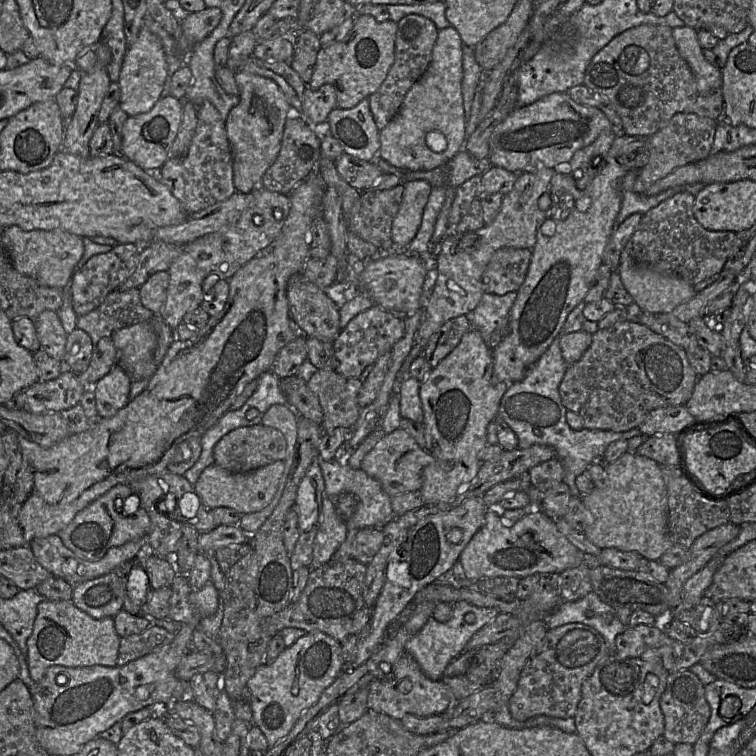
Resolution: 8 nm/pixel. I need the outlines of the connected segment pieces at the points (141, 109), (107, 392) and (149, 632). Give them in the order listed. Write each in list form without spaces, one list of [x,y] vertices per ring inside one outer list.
[[[143,26],[136,41],[127,48],[120,75],[120,103],[121,109],[128,116],[136,116],[148,112],[161,98],[168,73],[165,51],[160,38]]]
[[[116,365],[92,387],[99,419],[111,419],[127,406],[132,382],[130,376]]]
[[[151,624],[143,632],[120,639],[117,666],[136,660],[164,644],[171,634],[164,628]]]

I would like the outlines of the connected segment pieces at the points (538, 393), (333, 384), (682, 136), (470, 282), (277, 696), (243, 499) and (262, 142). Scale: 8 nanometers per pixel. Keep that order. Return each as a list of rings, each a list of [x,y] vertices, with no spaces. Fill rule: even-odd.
[[[560,336],[555,338],[540,358],[527,368],[523,380],[510,384],[503,395],[498,415],[509,425],[518,438],[518,448],[526,449],[533,445],[551,446],[556,451],[563,469],[565,483],[575,497],[581,497],[576,486],[576,478],[583,474],[590,464],[603,462],[606,448],[618,440],[629,440],[641,435],[638,428],[626,432],[585,429],[574,431],[567,423],[567,409],[561,401],[559,386],[568,367],[562,355]]]
[[[318,369],[306,383],[318,397],[325,433],[337,428],[354,428],[361,412],[357,397],[363,383],[359,378],[347,378],[333,370]]]
[[[693,113],[675,114],[666,126],[647,137],[648,161],[640,169],[633,185],[633,191],[643,194],[648,187],[665,178],[675,169],[708,157],[716,128],[717,121],[711,118],[700,117]]]
[[[539,167],[536,172],[518,174],[517,179],[516,179],[511,191],[508,192],[507,194],[503,195],[501,208],[500,208],[497,216],[495,217],[495,219],[493,220],[492,223],[486,224],[486,225],[484,225],[483,227],[481,227],[480,229],[478,229],[474,232],[467,232],[467,233],[475,233],[476,236],[472,237],[470,239],[467,239],[463,242],[459,242],[456,246],[453,246],[450,250],[442,249],[438,253],[437,257],[435,258],[435,269],[436,269],[435,284],[434,284],[433,291],[431,293],[430,298],[427,300],[427,302],[425,304],[423,304],[423,317],[422,317],[421,323],[420,323],[418,330],[417,330],[417,334],[416,334],[416,338],[415,338],[415,344],[417,344],[418,346],[421,346],[421,347],[425,347],[427,345],[430,337],[436,331],[438,331],[445,322],[447,322],[448,320],[450,320],[452,318],[461,316],[461,315],[467,315],[467,316],[470,317],[470,314],[476,308],[476,306],[478,305],[478,303],[479,303],[479,301],[480,301],[480,299],[481,299],[481,297],[484,293],[484,290],[483,290],[483,287],[482,287],[482,281],[481,281],[483,272],[484,272],[487,264],[489,263],[492,255],[498,249],[501,249],[503,247],[532,249],[534,247],[536,240],[537,240],[537,230],[538,230],[538,228],[547,218],[551,217],[551,207],[548,210],[543,211],[539,208],[538,201],[539,201],[539,198],[541,197],[541,195],[543,195],[545,193],[549,193],[550,180],[552,178],[552,176],[555,174],[555,172],[556,172],[556,170],[554,168]]]
[[[319,631],[308,632],[297,639],[293,645],[286,647],[275,661],[269,665],[262,664],[247,682],[252,710],[252,723],[264,734],[268,749],[285,737],[301,714],[315,704],[323,690],[328,687],[343,671],[341,644],[334,638]]]
[[[275,461],[246,473],[231,473],[215,464],[207,467],[194,484],[194,489],[207,509],[231,508],[241,515],[256,513],[272,501],[285,470],[284,461]]]
[[[237,71],[235,81],[239,89],[239,103],[229,112],[225,128],[233,158],[235,189],[248,194],[260,185],[263,174],[275,161],[286,119],[293,111],[284,93],[273,80]]]

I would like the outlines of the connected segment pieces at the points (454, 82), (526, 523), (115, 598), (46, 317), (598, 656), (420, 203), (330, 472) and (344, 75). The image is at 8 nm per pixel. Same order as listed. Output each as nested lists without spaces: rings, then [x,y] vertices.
[[[454,27],[438,31],[427,70],[408,90],[394,118],[379,131],[378,158],[403,170],[427,171],[443,166],[464,148],[462,47],[463,42]]]
[[[491,508],[485,514],[485,523],[476,532],[460,554],[458,571],[464,579],[477,582],[492,577],[524,577],[540,574],[539,579],[547,573],[561,573],[566,569],[582,564],[590,569],[609,566],[620,570],[634,571],[643,558],[636,552],[624,552],[616,548],[602,549],[598,555],[580,551],[557,528],[555,521],[541,508],[531,510],[513,524],[508,524]]]
[[[118,571],[74,585],[72,601],[95,619],[115,617],[123,609],[123,585]]]
[[[45,310],[34,320],[41,349],[50,357],[63,362],[67,334],[56,312]]]
[[[569,623],[548,630],[525,665],[510,698],[509,710],[512,717],[521,722],[539,715],[574,718],[581,700],[583,682],[608,655],[609,650],[603,637],[588,625]]]
[[[426,180],[404,183],[402,202],[392,223],[391,235],[396,248],[406,249],[417,234],[431,189]]]
[[[347,451],[330,460],[323,461],[319,458],[319,465],[325,484],[326,495],[335,501],[342,493],[352,493],[357,498],[357,506],[353,516],[347,521],[348,529],[380,528],[394,519],[394,512],[391,506],[391,497],[382,489],[378,480],[368,476],[361,469],[352,469],[346,462]]]
[[[355,15],[353,28],[348,35],[342,41],[321,48],[318,52],[315,69],[308,87],[311,90],[317,90],[324,84],[331,84],[336,91],[336,106],[340,109],[353,108],[376,92],[385,80],[395,58],[396,32],[397,23],[392,20],[379,22],[372,16]]]

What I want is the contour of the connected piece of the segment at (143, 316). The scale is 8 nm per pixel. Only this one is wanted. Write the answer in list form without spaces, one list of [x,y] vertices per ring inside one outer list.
[[[133,288],[127,291],[111,292],[98,308],[101,318],[113,331],[152,320],[155,314],[145,308],[140,301],[140,291]]]

